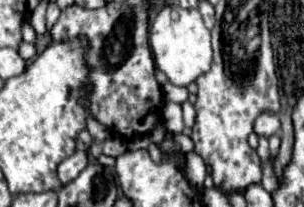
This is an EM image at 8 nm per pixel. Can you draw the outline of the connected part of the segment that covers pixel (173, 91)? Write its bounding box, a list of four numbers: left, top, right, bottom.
[163,82,189,104]

